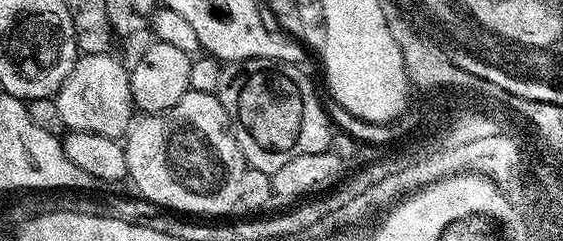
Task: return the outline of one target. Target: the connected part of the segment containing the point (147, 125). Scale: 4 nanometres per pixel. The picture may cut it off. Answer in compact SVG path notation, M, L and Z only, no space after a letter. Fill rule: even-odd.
M189 90L185 93L185 97L181 97L181 101L177 101L177 105L173 105L173 109L162 111L156 115L144 114L139 118L136 118L134 122L132 122L125 136L127 173L130 182L135 182L136 189L139 190L149 202L156 203L159 207L172 207L169 208L172 212L186 213L191 217L227 217L232 214L232 212L230 213L231 210L236 210L236 208L239 207L237 184L241 182L241 173L243 172L245 164L243 162L241 149L237 145L237 137L231 128L231 118L225 113L218 94L210 95L209 93L197 93L196 91Z

